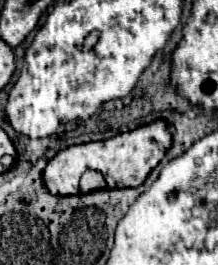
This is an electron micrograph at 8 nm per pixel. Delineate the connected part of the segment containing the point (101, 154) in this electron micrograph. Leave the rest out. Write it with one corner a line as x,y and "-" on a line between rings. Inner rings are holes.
154,120
150,124
138,126
130,132
116,134
114,138
102,140
102,142
88,142
88,144
76,144
62,152
58,152
44,170
44,184
52,194
68,196
80,192
80,176
92,168
106,176
108,188
130,188
140,186
148,174
158,166
158,162
164,158
164,154
172,146
172,132
170,124
166,120

